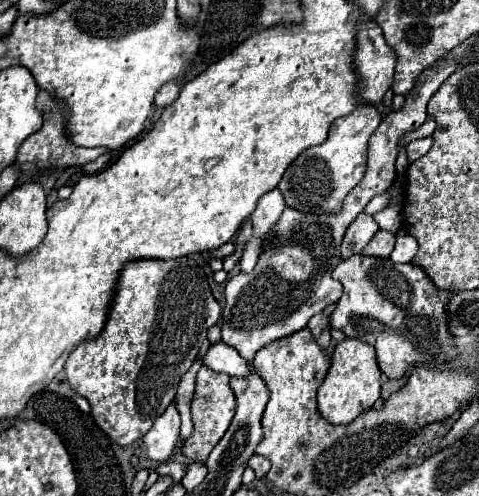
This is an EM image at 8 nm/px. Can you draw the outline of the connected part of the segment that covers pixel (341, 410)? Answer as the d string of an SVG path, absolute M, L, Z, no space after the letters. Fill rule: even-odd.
M344 339L336 345L328 375L318 389L318 411L332 425L348 425L380 399L380 375L374 349L360 339Z

